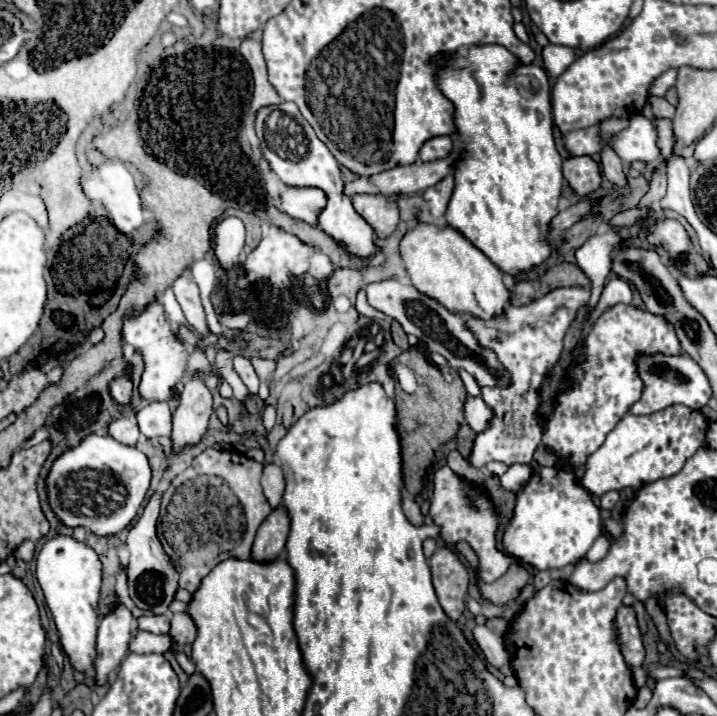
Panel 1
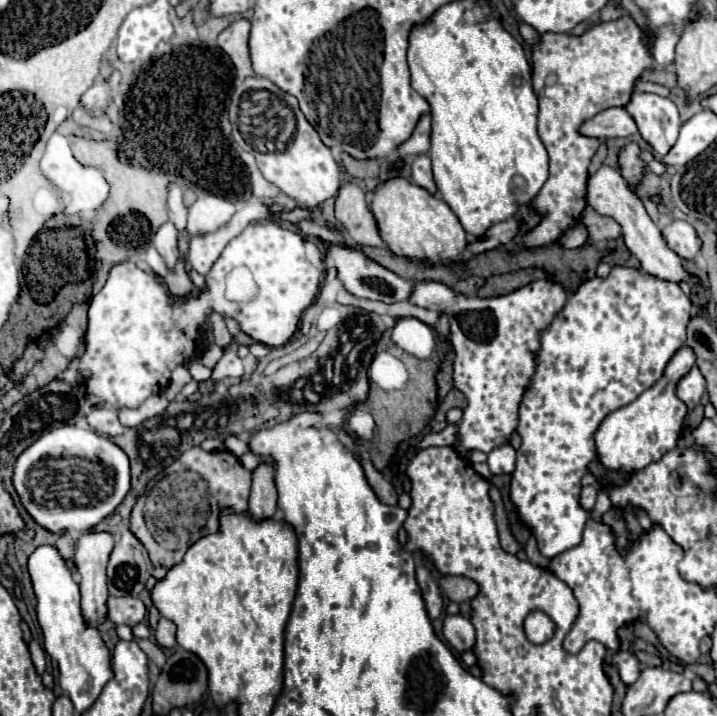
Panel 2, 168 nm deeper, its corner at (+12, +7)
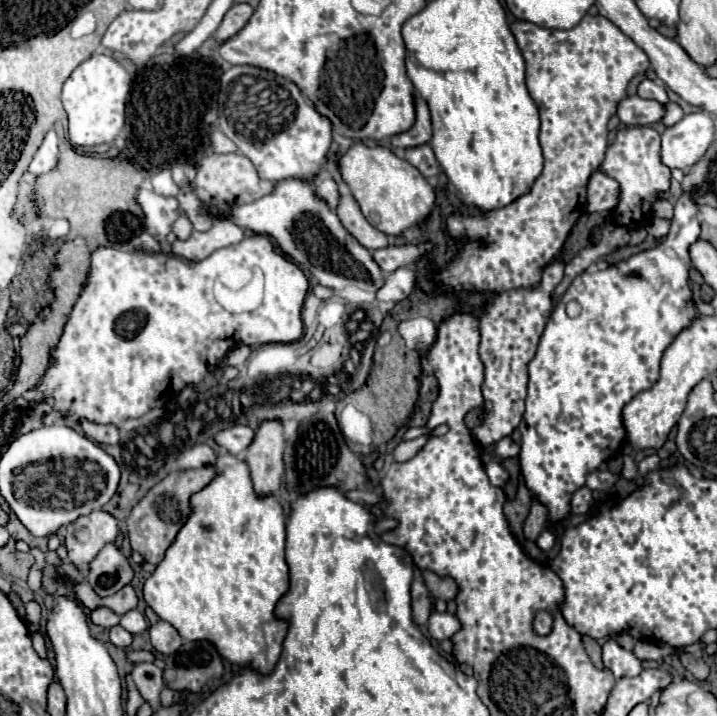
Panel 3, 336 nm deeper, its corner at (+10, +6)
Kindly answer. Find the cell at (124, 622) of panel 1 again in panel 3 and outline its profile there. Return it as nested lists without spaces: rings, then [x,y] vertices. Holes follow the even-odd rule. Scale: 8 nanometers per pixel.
[[[96,510],[86,518],[78,518],[66,526],[64,544],[68,548],[68,560],[74,562],[82,574],[86,574],[98,552],[108,542],[114,542],[116,536],[118,520],[104,510]]]

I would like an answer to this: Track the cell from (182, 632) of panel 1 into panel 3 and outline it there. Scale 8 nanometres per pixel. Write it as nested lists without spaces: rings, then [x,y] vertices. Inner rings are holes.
[[[162,620],[150,628],[150,640],[152,640],[154,650],[158,650],[160,654],[166,654],[166,656],[176,652],[182,646],[182,638],[176,632],[176,628]]]

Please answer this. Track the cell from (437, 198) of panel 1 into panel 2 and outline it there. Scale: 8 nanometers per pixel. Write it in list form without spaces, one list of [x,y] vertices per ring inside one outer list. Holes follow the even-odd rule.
[[[416,155],[412,161],[412,181],[430,193],[436,193],[436,183],[432,175],[432,165],[428,155]]]

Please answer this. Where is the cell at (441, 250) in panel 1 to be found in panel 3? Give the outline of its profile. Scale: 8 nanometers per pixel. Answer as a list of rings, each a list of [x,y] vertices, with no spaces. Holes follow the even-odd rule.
[[[358,142],[340,158],[340,172],[360,204],[364,218],[386,236],[394,238],[404,230],[420,226],[436,208],[436,192],[426,178],[384,146],[368,148]]]

